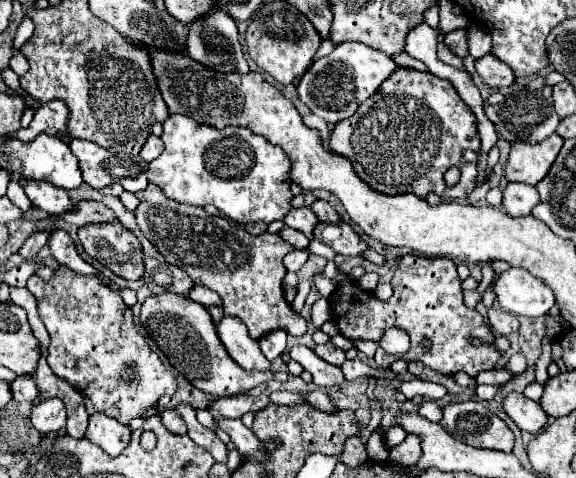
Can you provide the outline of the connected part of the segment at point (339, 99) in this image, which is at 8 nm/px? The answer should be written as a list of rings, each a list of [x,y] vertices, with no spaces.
[[[340,43],[330,55],[312,63],[298,83],[298,97],[310,107],[310,111],[322,117],[328,123],[338,123],[350,117],[362,101],[372,97],[380,83],[394,71],[398,65],[384,53],[370,49],[362,43]]]

